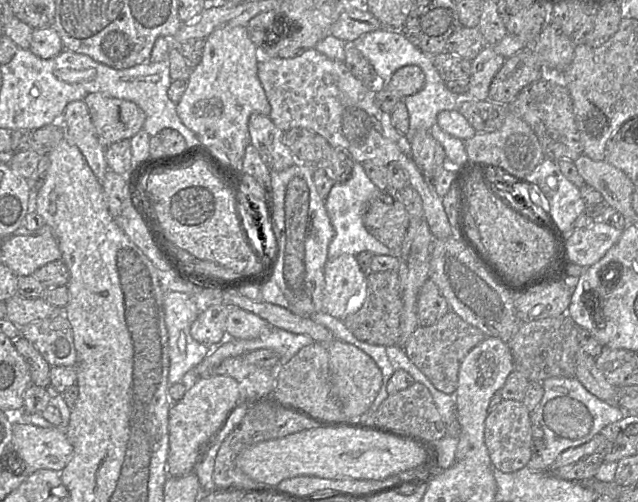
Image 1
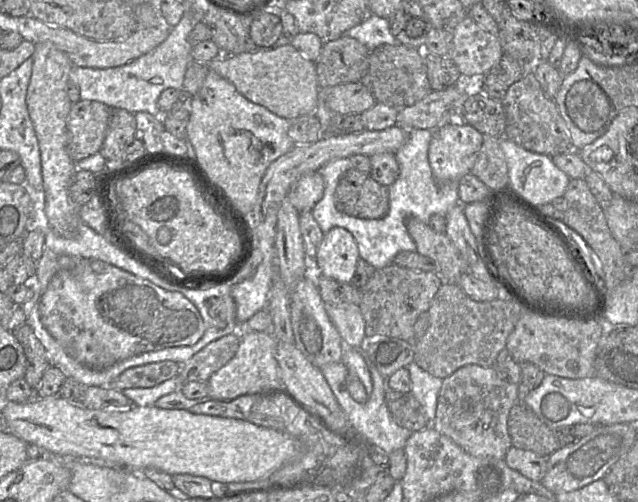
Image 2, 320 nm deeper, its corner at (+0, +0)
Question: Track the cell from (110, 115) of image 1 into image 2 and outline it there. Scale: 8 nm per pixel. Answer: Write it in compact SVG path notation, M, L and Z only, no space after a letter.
M80 100L72 104L67 118L67 151L73 162L100 151L112 109L115 108L98 101Z

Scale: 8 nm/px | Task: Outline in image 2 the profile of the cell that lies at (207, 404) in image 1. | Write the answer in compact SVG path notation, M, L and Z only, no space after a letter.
M250 331L240 338L235 355L207 381L208 397L214 400L231 401L243 395L262 395L284 390L280 370L275 358L277 340L268 332Z

